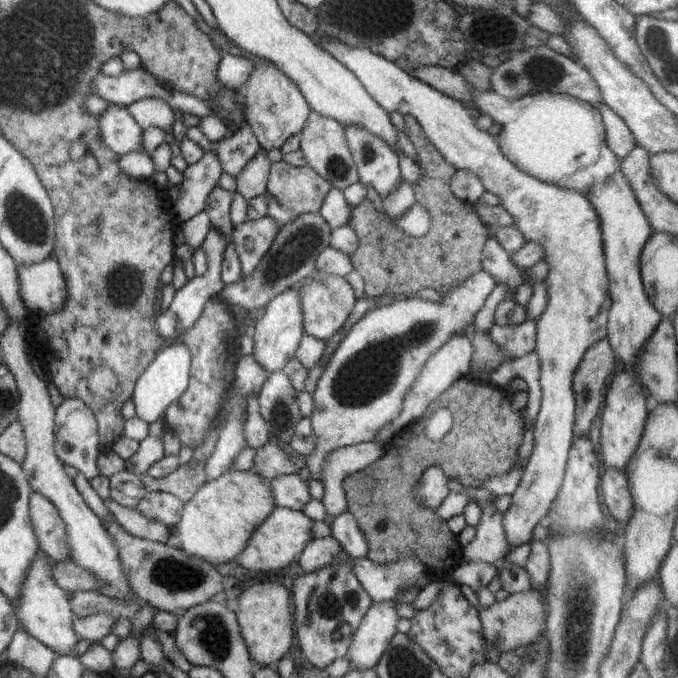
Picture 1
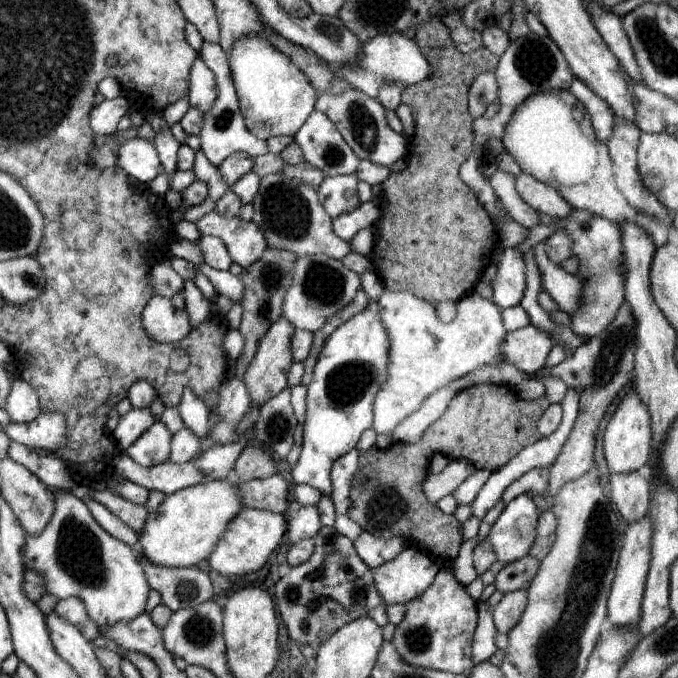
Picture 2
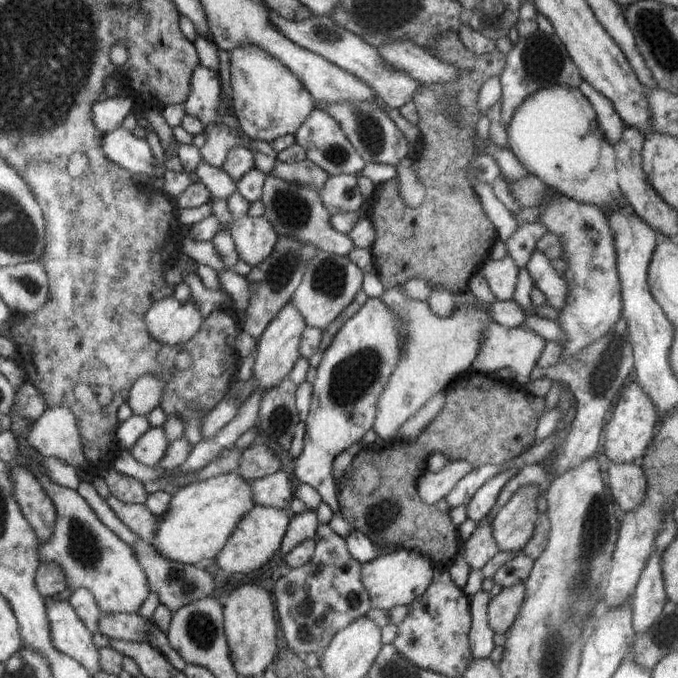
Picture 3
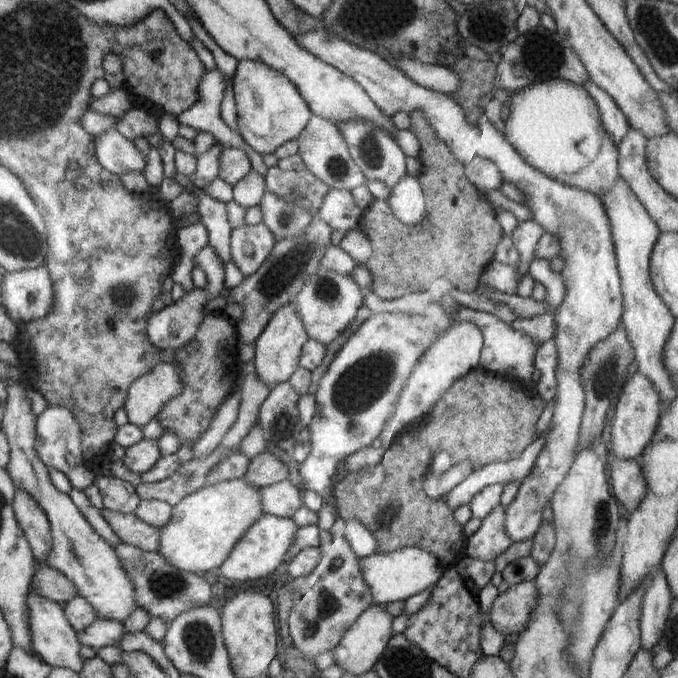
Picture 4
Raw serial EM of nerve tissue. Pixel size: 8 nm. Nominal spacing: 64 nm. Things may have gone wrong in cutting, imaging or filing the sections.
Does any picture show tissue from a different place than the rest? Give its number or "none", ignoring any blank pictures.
none

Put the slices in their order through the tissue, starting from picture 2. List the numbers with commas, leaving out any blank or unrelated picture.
2, 3, 4, 1

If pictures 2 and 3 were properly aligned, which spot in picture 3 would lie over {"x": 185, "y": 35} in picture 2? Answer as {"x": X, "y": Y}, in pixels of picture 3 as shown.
{"x": 182, "y": 34}

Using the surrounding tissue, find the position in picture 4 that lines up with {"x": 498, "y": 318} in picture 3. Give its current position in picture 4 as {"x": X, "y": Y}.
{"x": 505, "y": 316}

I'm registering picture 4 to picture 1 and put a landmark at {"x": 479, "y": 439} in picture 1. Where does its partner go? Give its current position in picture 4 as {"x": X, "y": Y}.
{"x": 487, "y": 430}

